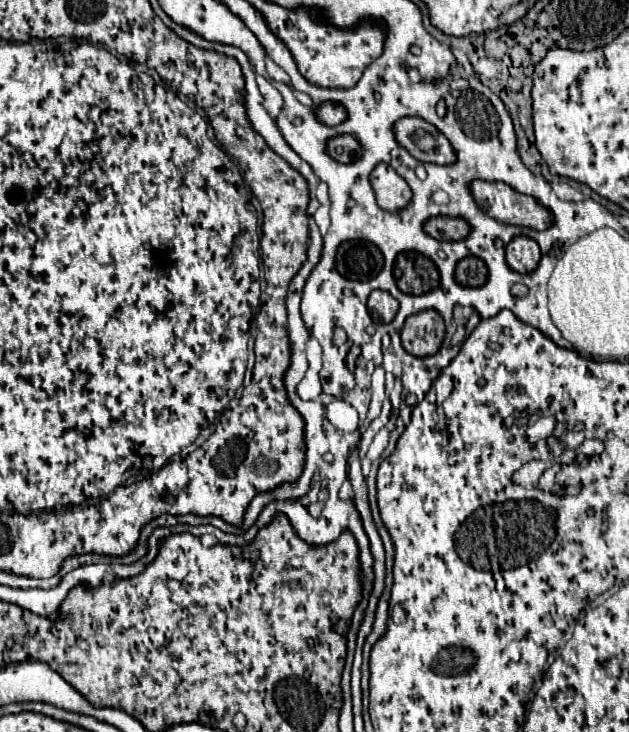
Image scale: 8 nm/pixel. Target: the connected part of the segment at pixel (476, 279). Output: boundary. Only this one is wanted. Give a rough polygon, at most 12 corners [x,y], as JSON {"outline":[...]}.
{"outline":[[476,256],[456,264],[456,280],[464,286],[486,282],[486,264]]}

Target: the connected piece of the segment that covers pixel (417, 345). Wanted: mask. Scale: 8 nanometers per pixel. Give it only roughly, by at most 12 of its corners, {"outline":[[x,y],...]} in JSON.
{"outline":[[436,310],[406,318],[400,338],[412,356],[432,356],[444,340]]}

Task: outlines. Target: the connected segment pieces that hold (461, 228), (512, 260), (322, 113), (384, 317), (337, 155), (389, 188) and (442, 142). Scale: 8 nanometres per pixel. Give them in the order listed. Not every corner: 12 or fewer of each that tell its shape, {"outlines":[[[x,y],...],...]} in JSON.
{"outlines":[[[432,216],[424,232],[436,240],[464,240],[462,218]],[[528,236],[506,246],[512,270],[528,274],[540,262],[540,248]],[[322,102],[314,114],[326,126],[346,120],[344,106]],[[372,290],[368,310],[380,322],[392,322],[398,300],[384,290]],[[336,136],[326,152],[336,162],[352,162],[360,154],[354,136]],[[378,164],[370,182],[378,206],[402,210],[412,198],[392,166]],[[422,118],[396,120],[396,142],[420,162],[456,162],[446,136]]]}

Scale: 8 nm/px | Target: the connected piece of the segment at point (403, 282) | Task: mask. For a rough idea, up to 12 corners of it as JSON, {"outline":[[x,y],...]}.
{"outline":[[420,252],[396,258],[398,288],[424,294],[440,284],[436,264]]}

